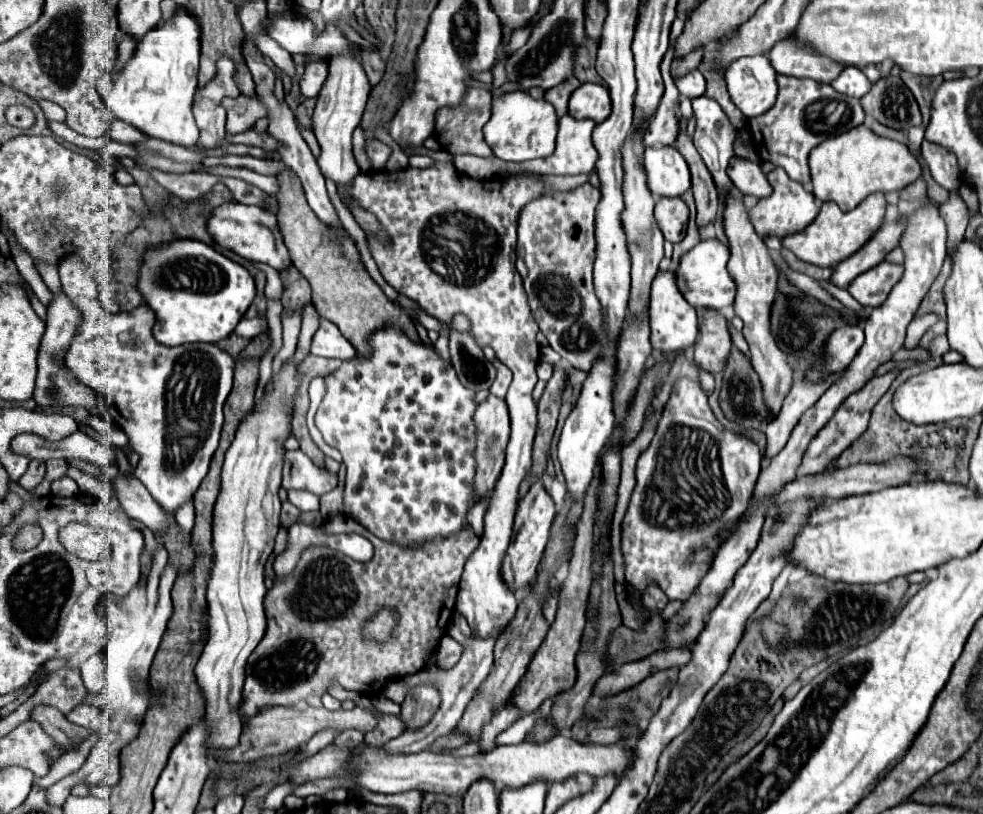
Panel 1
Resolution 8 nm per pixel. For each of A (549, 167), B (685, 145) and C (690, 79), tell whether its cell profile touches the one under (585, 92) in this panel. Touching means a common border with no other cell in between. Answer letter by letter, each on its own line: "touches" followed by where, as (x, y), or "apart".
A: touches (582, 118)
B: apart
C: apart

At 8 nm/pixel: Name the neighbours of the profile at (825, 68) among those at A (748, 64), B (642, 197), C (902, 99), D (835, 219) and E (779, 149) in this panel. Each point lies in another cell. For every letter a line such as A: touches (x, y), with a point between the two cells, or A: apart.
A: touches (771, 63)
B: apart
C: apart
D: apart
E: touches (804, 77)

